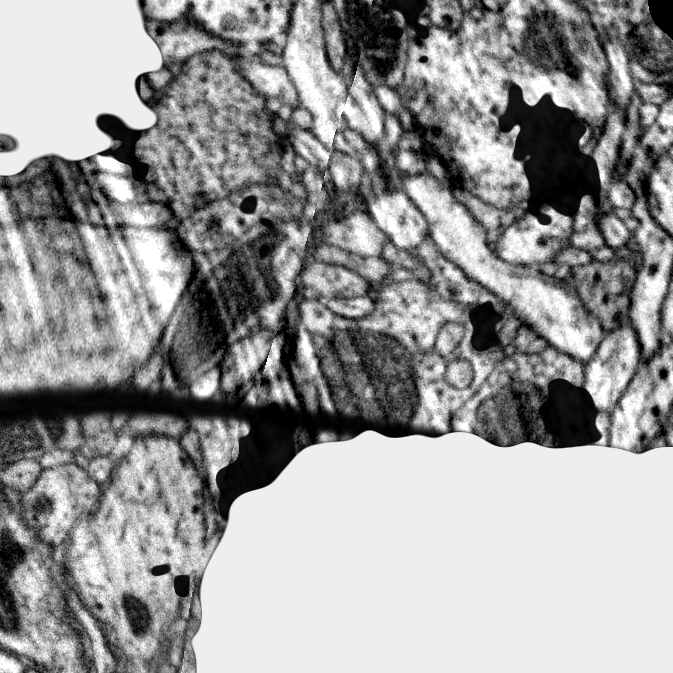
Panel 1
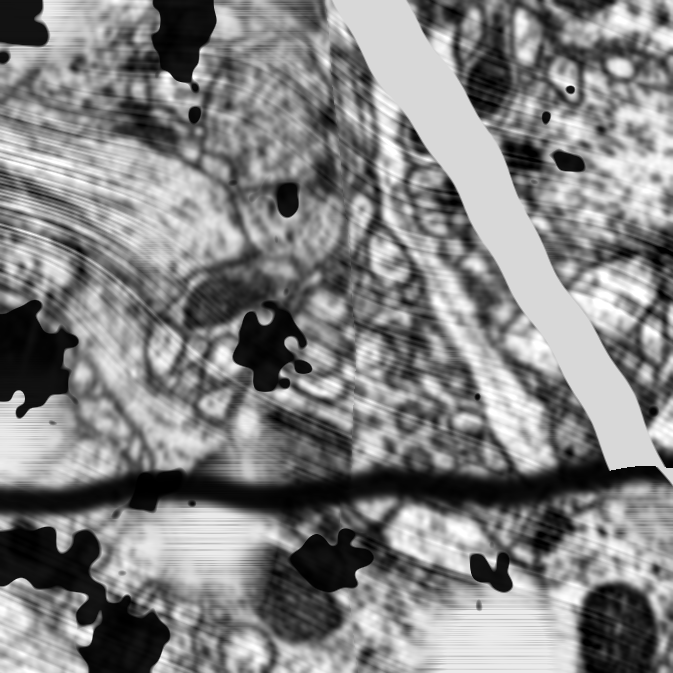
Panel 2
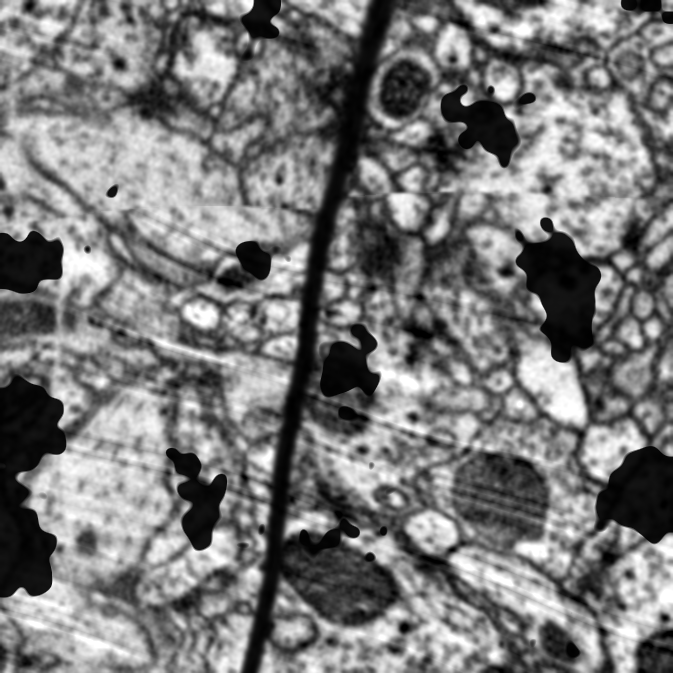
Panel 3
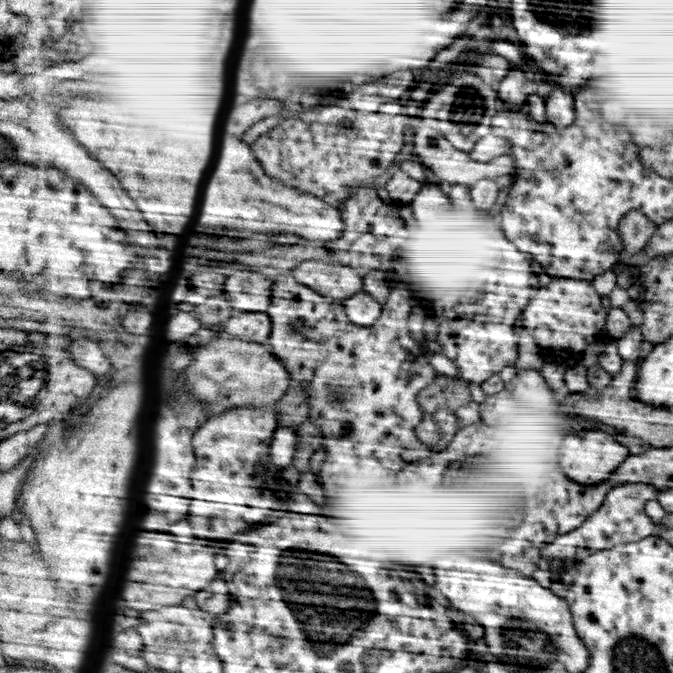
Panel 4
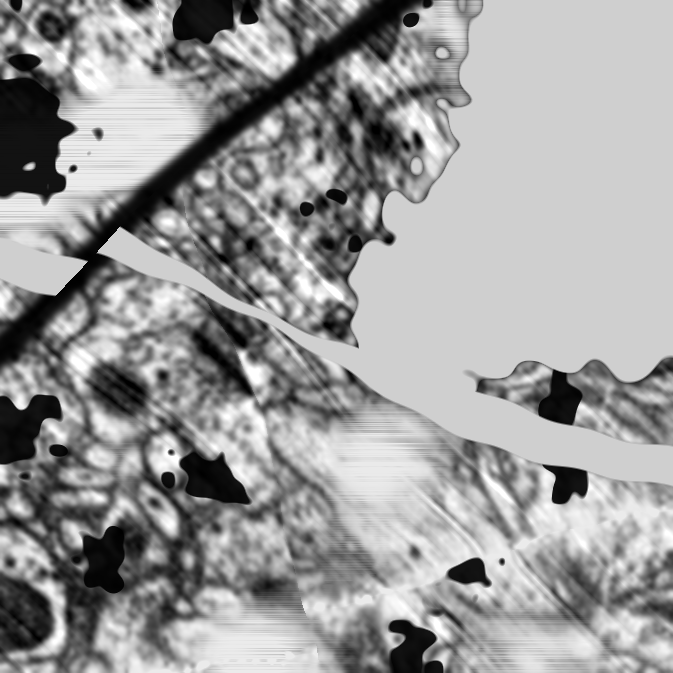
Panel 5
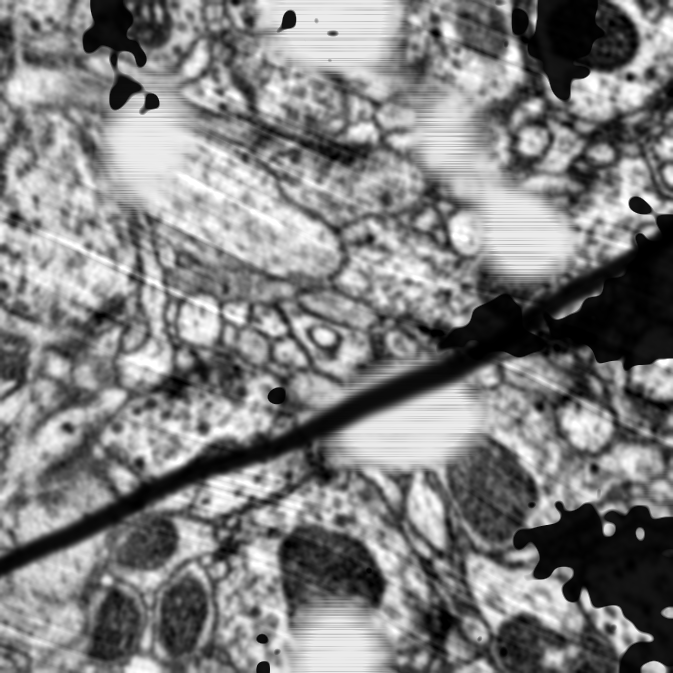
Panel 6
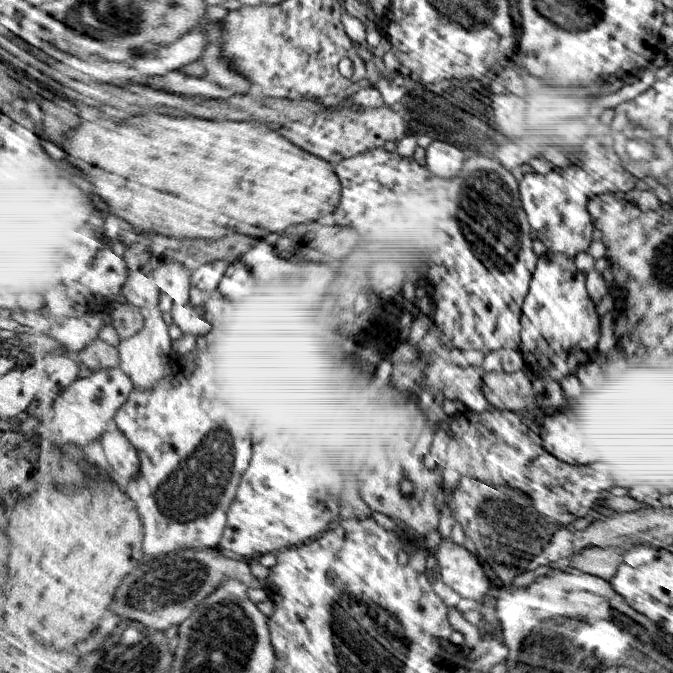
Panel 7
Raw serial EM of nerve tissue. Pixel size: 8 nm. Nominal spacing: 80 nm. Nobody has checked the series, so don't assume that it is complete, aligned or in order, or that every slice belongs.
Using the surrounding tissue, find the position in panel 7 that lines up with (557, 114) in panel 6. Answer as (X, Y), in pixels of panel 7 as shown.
(527, 78)

